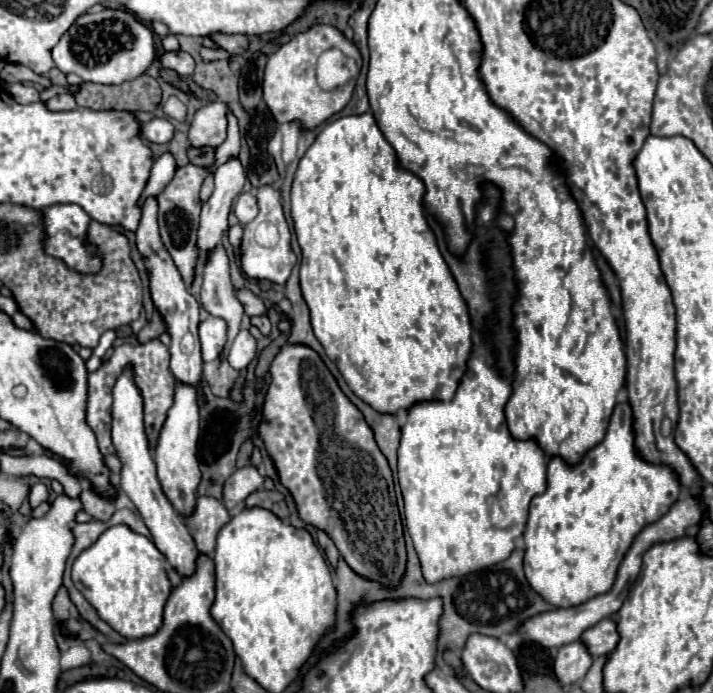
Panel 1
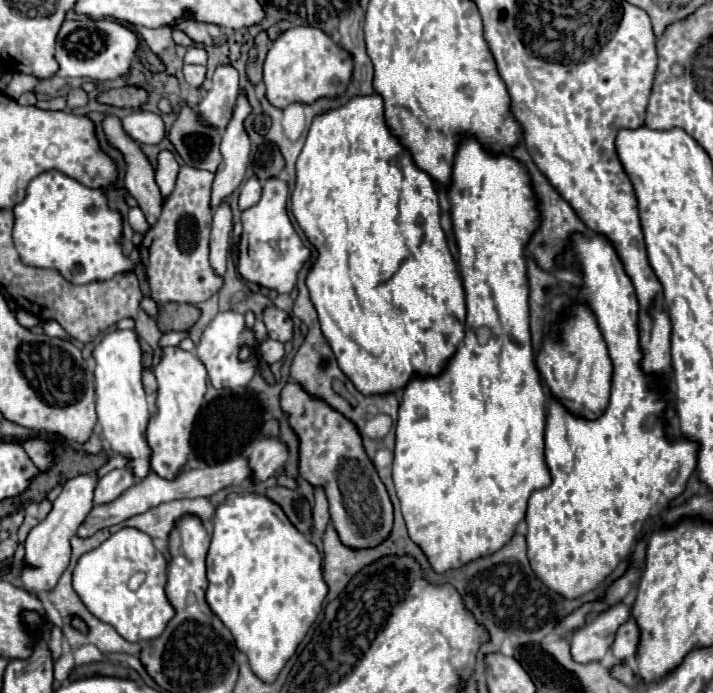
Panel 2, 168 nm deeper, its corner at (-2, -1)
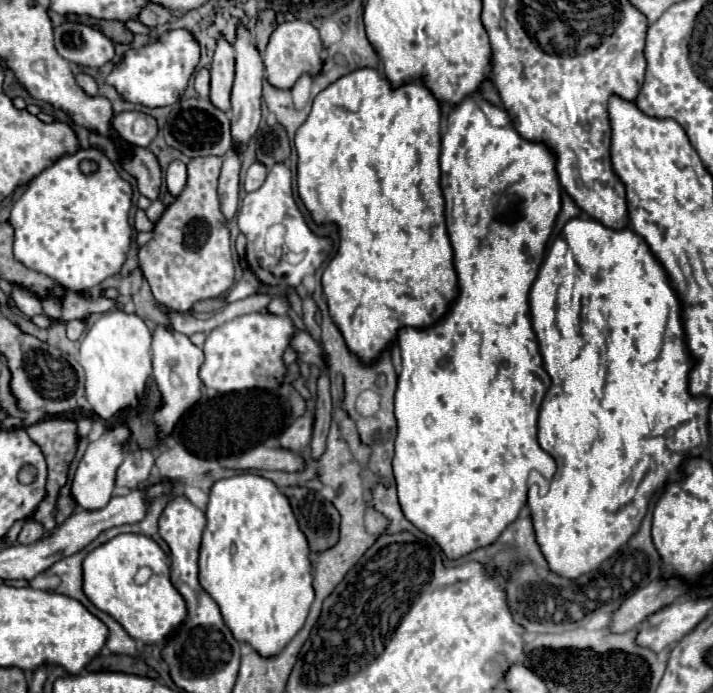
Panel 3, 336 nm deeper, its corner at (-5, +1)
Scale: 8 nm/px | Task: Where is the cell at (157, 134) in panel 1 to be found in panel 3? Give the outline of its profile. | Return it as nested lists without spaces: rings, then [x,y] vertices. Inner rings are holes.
[[[123,111],[113,117],[115,131],[133,145],[147,147],[159,133],[155,117],[141,111]]]

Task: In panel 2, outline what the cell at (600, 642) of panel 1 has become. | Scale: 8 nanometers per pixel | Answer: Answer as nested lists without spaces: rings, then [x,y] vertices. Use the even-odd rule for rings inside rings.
[[[632,617],[616,633],[616,641],[612,645],[614,657],[622,659],[622,661],[628,657],[634,657],[638,653],[638,645],[640,645],[640,627],[638,627],[636,619]]]

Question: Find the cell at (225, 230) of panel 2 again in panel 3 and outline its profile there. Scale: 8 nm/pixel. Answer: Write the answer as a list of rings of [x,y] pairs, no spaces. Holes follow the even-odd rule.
[[[229,149],[225,153],[221,177],[219,177],[219,201],[221,201],[221,213],[225,217],[225,223],[229,223],[239,205],[239,169],[241,159],[235,149]]]

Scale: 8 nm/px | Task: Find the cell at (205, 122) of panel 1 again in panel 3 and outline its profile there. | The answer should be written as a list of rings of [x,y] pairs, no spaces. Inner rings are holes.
[[[219,41],[215,49],[215,57],[211,63],[211,95],[209,101],[229,113],[231,109],[231,85],[235,77],[235,51],[227,41]]]

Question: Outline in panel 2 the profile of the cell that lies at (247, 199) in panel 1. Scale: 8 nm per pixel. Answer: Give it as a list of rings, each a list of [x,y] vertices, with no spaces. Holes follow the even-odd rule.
[[[250,177],[250,179],[244,183],[242,193],[240,193],[240,199],[238,199],[240,209],[244,211],[244,209],[256,205],[258,199],[260,199],[260,193],[262,193],[262,183],[258,181],[258,177]]]

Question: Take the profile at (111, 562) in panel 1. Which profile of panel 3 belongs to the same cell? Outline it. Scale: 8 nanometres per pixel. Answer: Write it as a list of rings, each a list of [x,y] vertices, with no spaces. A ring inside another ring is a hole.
[[[121,533],[93,549],[83,561],[83,591],[101,611],[109,613],[133,639],[161,643],[187,615],[183,597],[169,581],[169,557],[147,535]]]

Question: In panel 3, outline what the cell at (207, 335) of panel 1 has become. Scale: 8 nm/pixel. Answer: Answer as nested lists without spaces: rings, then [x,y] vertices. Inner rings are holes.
[[[251,313],[235,317],[213,329],[205,339],[205,363],[199,377],[207,387],[220,394],[243,389],[277,389],[285,373],[281,355],[289,347],[293,331],[295,327],[287,315],[277,317],[269,313]]]

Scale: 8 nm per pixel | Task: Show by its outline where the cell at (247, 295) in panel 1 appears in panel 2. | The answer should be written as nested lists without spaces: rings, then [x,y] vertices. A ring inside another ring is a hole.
[[[270,307],[264,311],[264,323],[268,327],[268,337],[276,339],[280,343],[292,341],[294,335],[294,323],[286,311],[280,311],[276,307]]]

